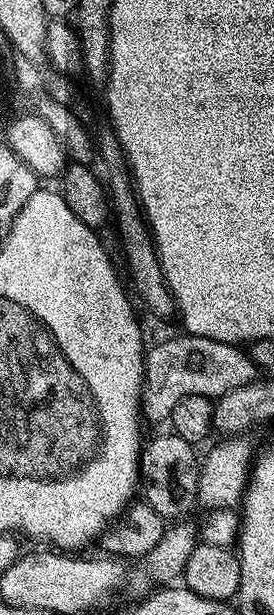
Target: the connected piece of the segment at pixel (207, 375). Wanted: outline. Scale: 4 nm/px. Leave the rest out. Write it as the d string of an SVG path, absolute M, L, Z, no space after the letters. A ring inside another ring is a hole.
M180 332L177 338L168 338L157 346L149 345L144 356L144 388L142 391L142 418L145 423L164 422L171 419L174 408L182 400L182 396L206 396L213 400L226 396L226 392L234 392L234 388L246 388L257 381L258 371L252 363L252 357L239 345L231 342L210 340L206 336L194 336Z

